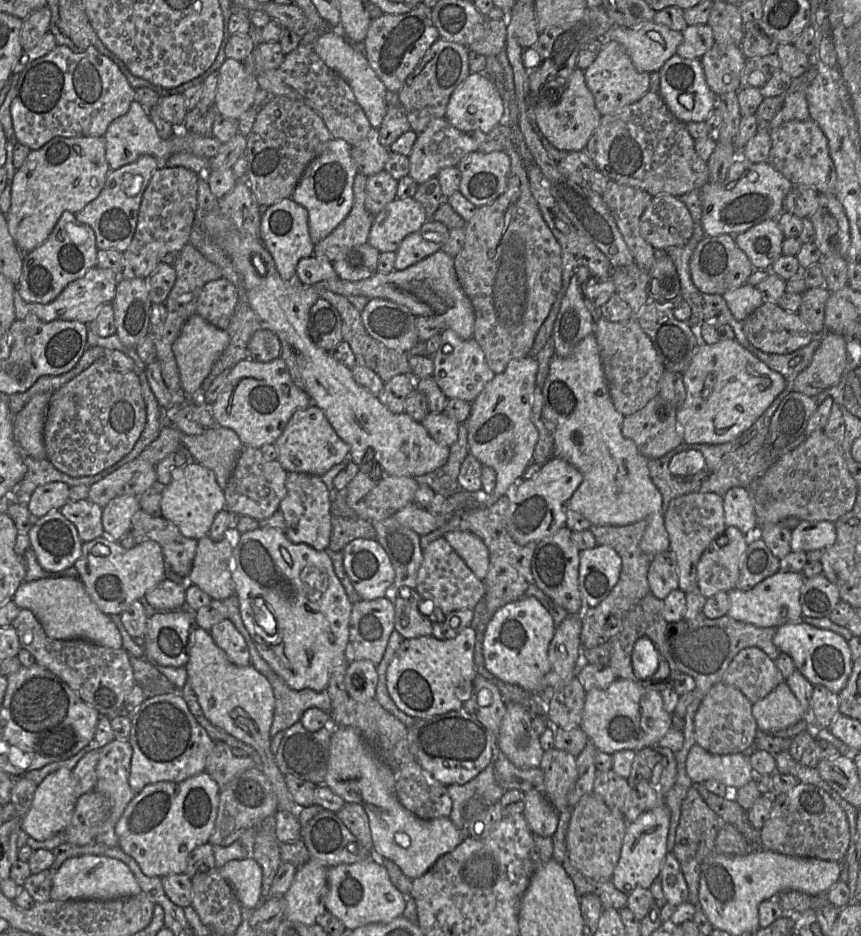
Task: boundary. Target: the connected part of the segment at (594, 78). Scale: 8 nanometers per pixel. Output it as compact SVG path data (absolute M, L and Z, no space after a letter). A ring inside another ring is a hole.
M604 40L596 60L584 70L585 82L602 116L640 100L649 90L650 73L638 72L625 48L613 40Z

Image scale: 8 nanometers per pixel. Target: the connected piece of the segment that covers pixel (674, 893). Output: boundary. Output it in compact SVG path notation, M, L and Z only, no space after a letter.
M667 852L660 871L662 888L667 903L678 907L688 901L688 887L674 853Z

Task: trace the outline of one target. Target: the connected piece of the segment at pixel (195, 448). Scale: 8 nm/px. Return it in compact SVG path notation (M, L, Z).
M215 426L199 435L181 435L181 445L190 457L210 469L219 487L224 490L243 448L231 429Z

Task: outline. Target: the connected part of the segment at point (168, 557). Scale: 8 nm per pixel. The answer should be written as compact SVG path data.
M143 510L132 518L130 532L136 544L147 540L157 542L169 567L179 576L188 577L197 551L197 540L184 536L176 525L162 516L152 517Z

